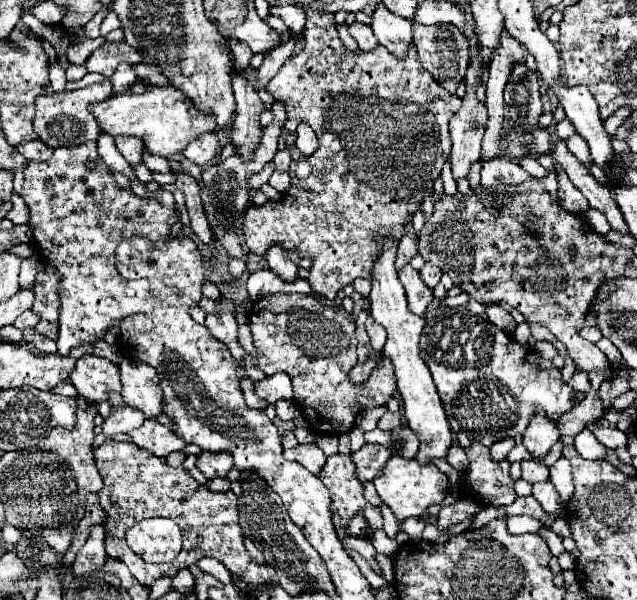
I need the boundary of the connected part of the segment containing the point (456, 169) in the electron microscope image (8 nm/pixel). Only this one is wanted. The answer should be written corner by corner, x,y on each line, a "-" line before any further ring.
479,51
473,53
471,57
471,65
467,69
465,75
465,97
463,97
463,107
459,109
459,113
455,113
455,117
451,117
449,121
449,131
451,131
451,139
453,139
453,151
451,151
451,167
453,167
453,177
461,179
469,175
469,167
471,163
479,161
479,153
481,153
481,141
483,141
483,129
487,123
487,107
483,101
479,101
475,97
477,85
481,83
483,73
487,71
487,65
483,65
483,55

